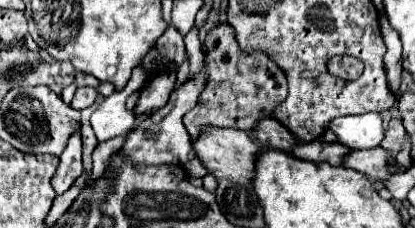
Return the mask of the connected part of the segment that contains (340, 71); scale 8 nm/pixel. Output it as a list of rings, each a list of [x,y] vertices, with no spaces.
[[[336,55],[336,57],[328,59],[328,71],[336,77],[342,77],[342,79],[356,79],[362,75],[364,67],[362,67],[362,61],[356,57]]]

